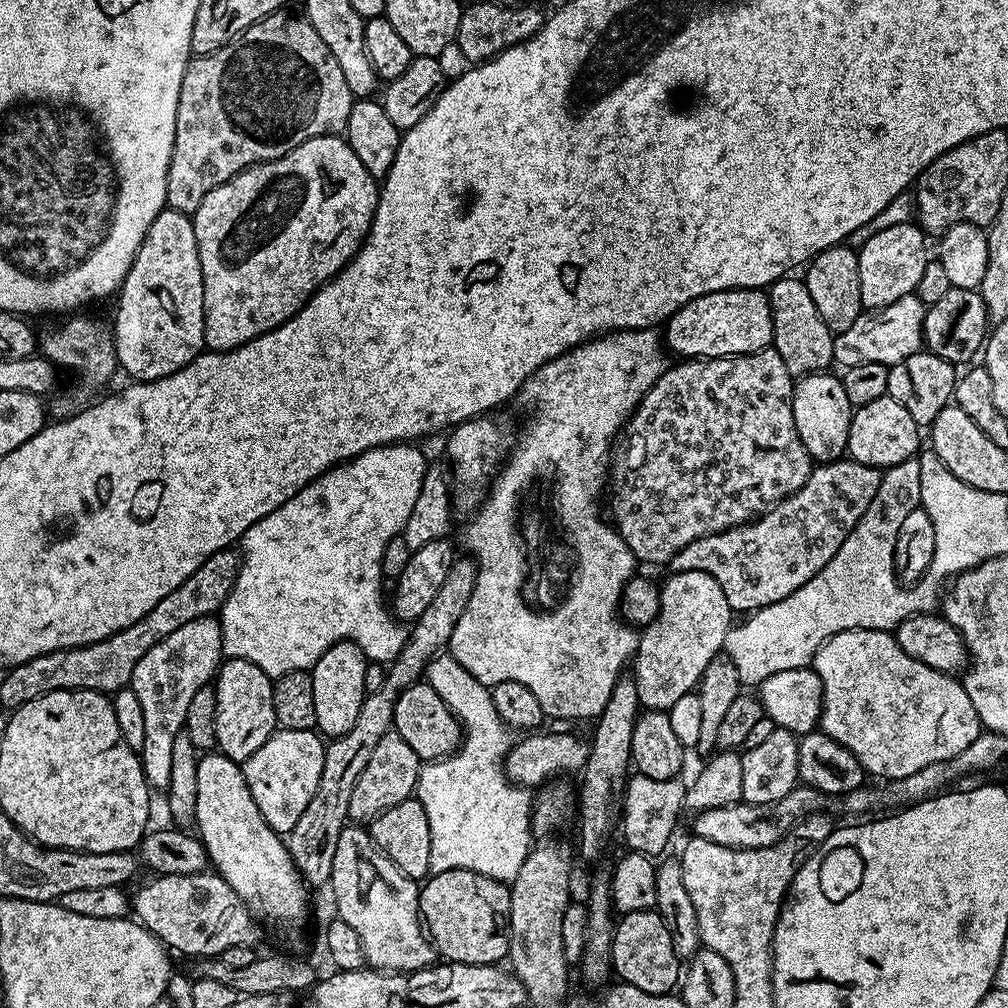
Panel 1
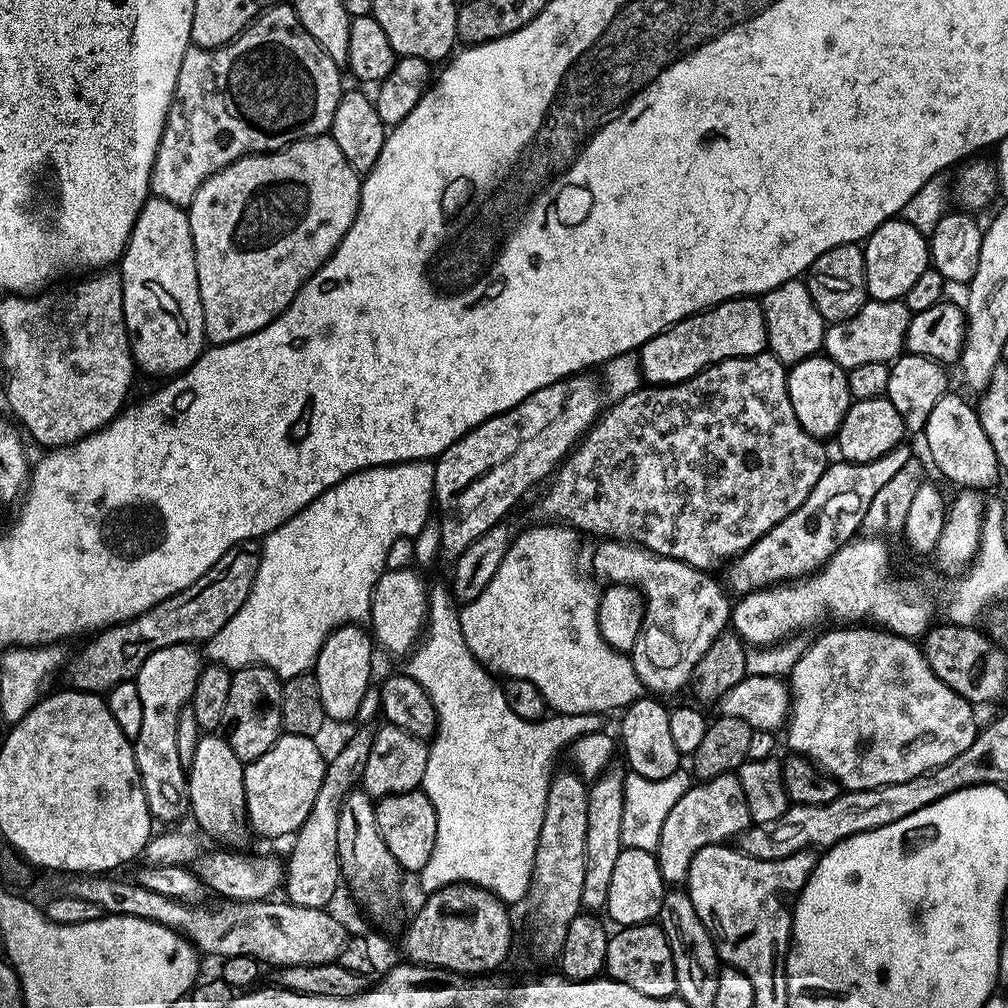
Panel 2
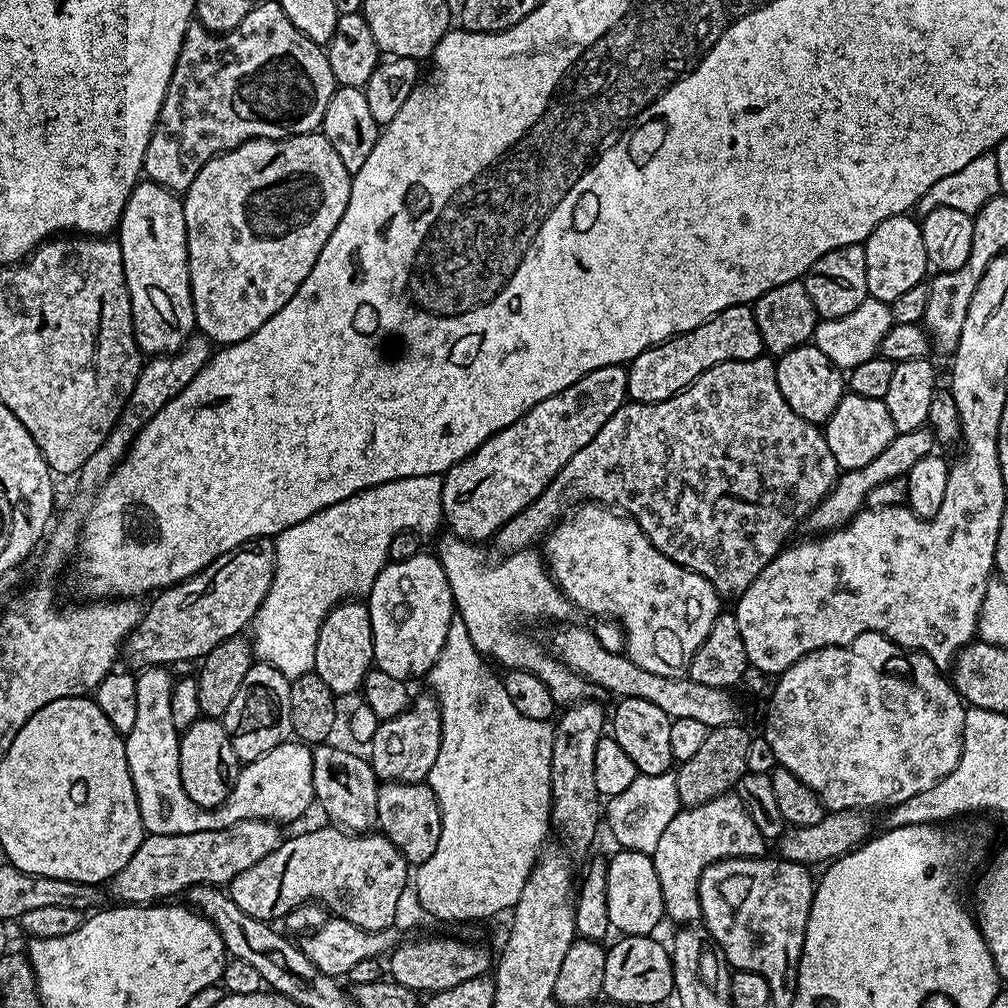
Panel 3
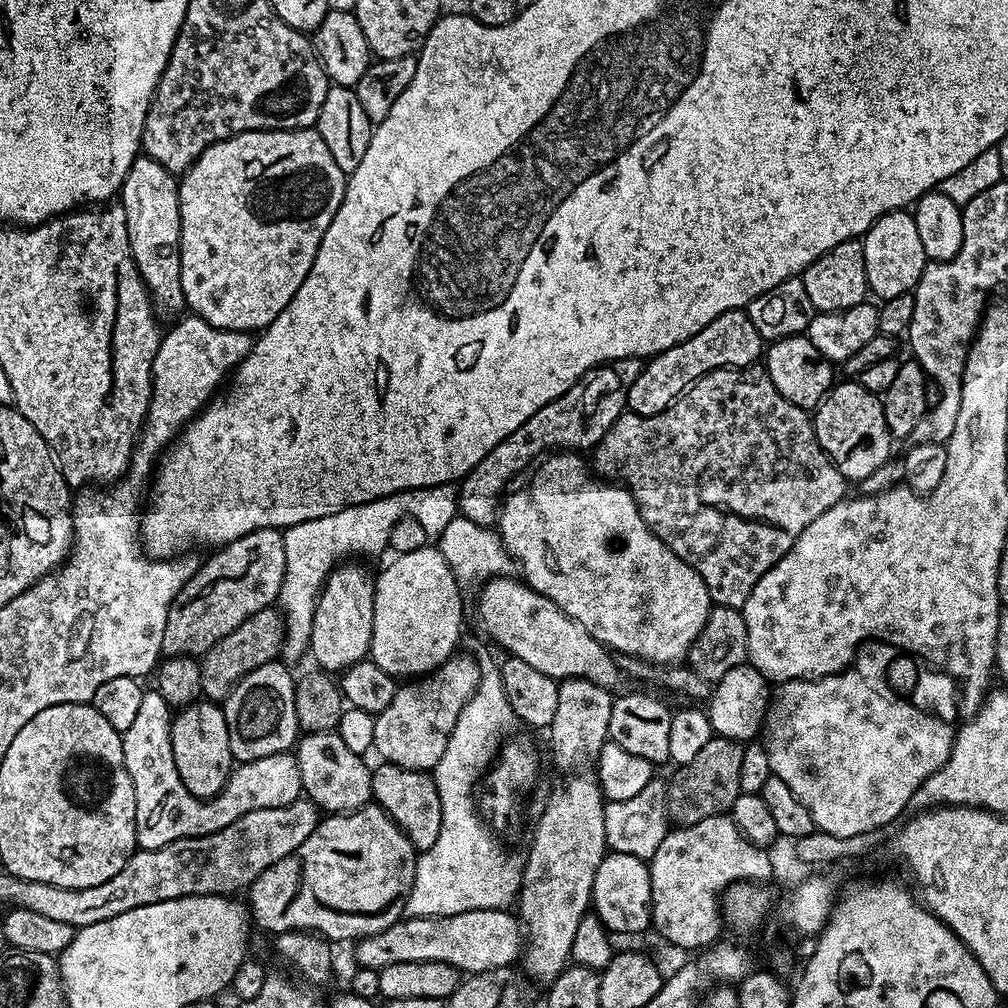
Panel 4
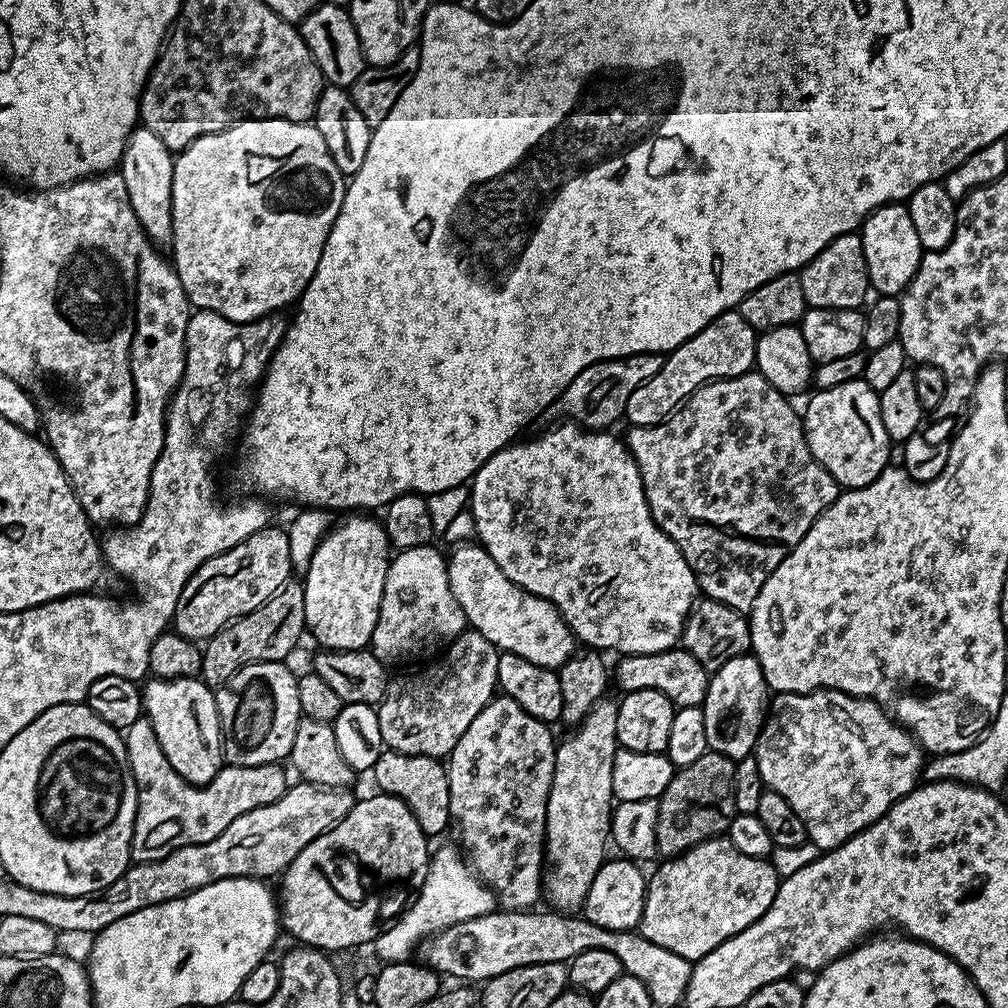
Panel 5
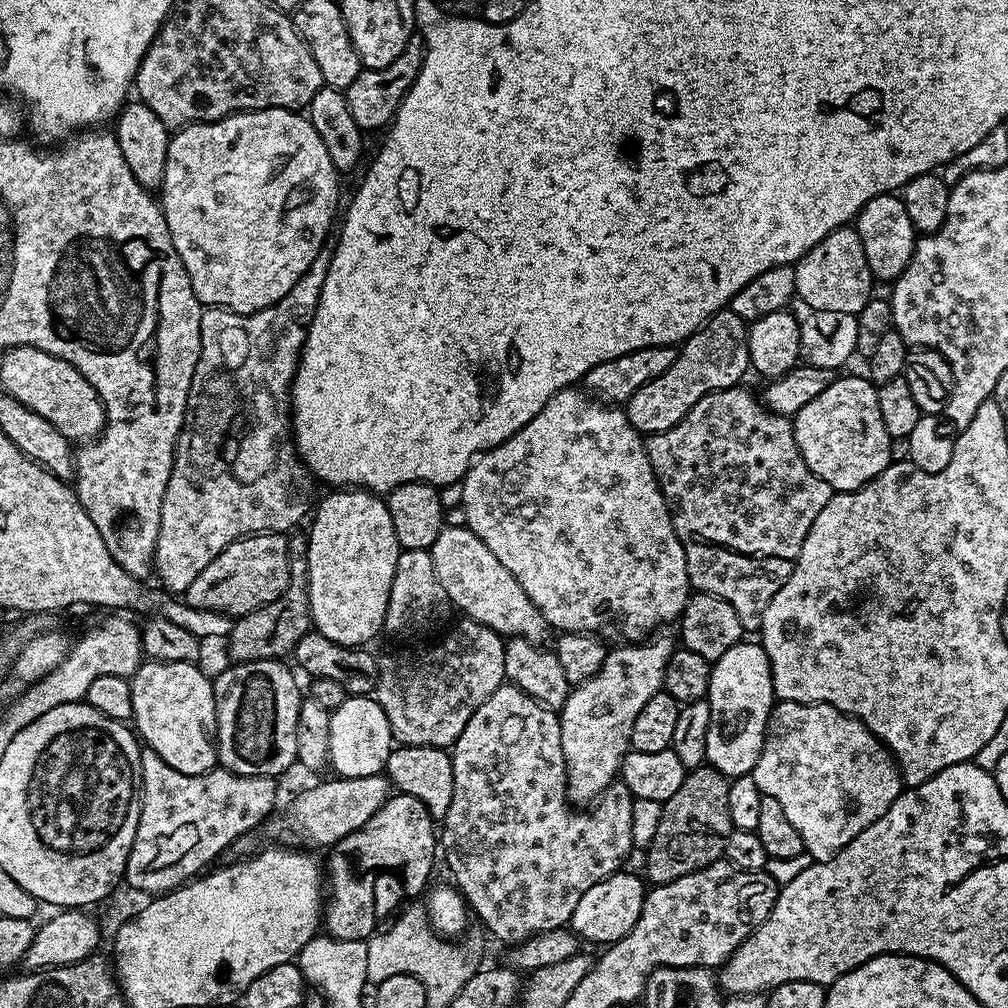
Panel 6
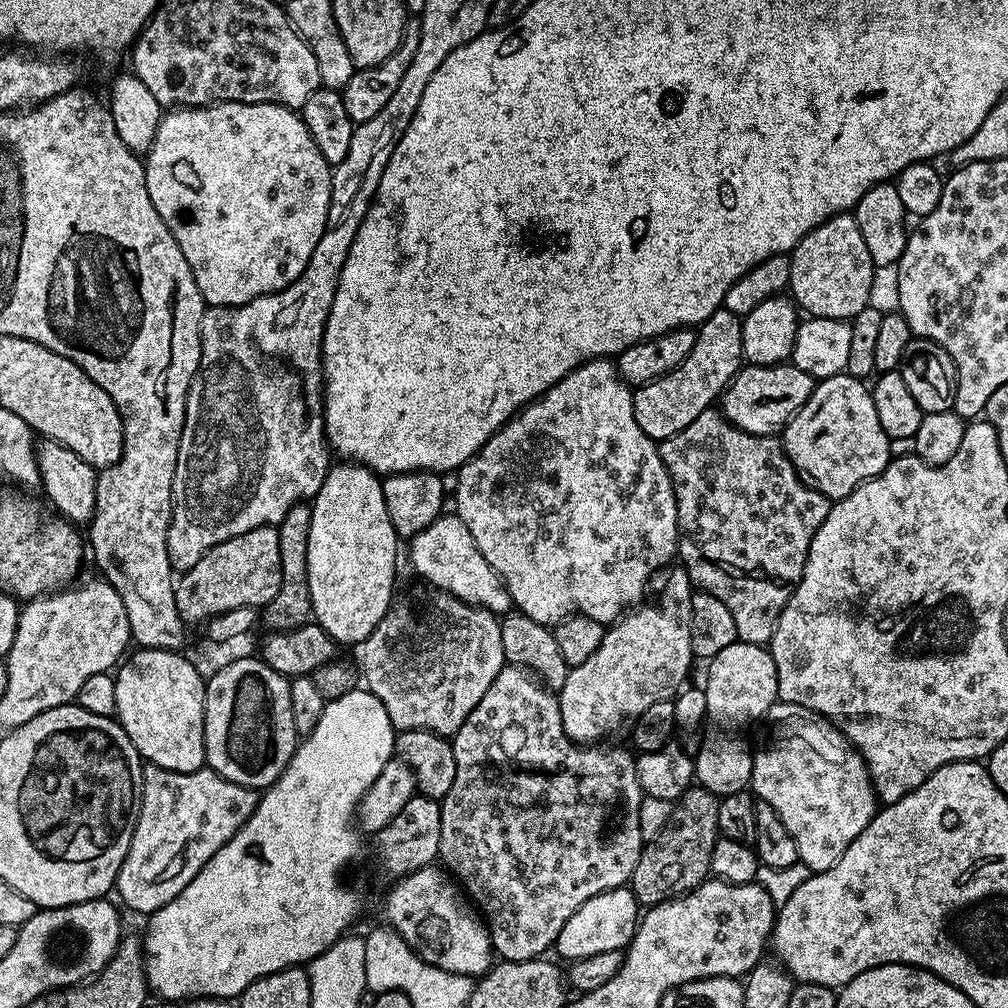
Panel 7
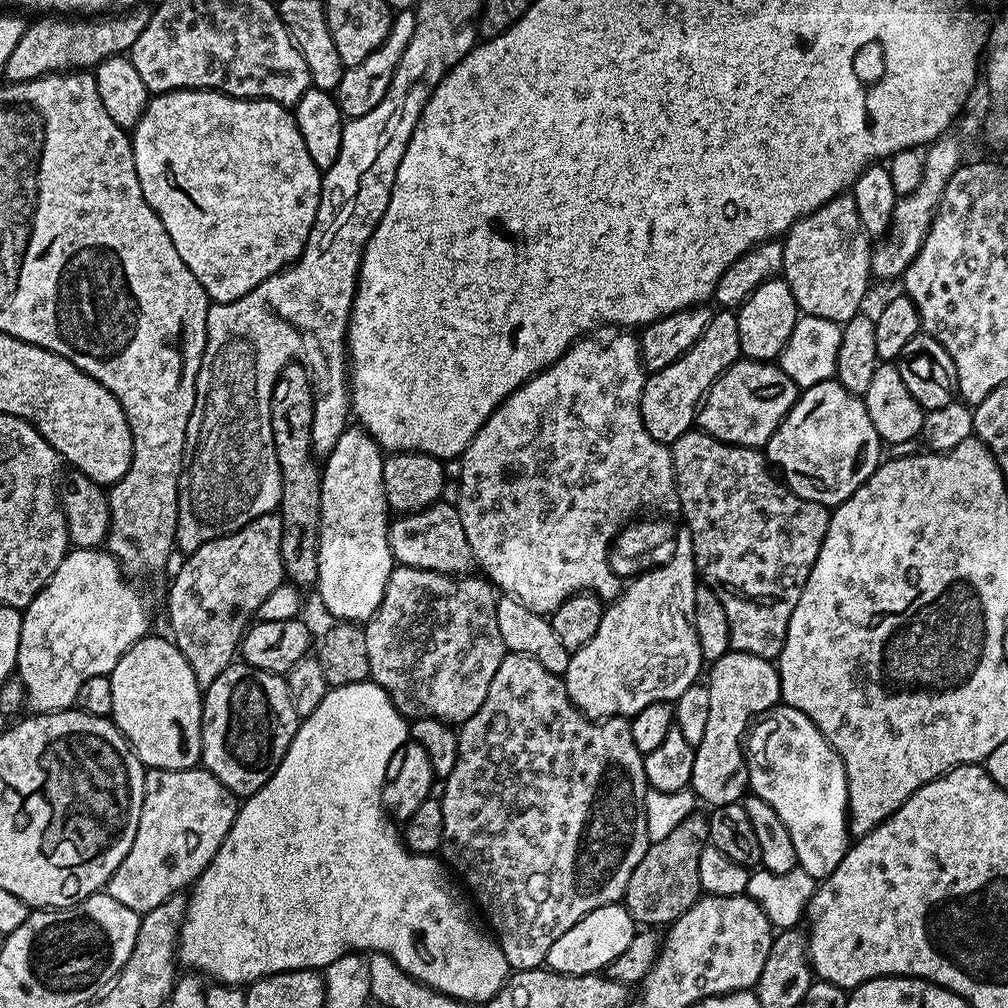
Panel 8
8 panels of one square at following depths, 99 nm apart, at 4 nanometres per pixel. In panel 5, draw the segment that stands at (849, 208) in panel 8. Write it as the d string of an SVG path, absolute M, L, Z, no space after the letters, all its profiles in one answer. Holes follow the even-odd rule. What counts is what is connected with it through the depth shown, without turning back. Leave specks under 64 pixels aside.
M847 232L834 238L834 242L830 242L826 250L822 250L809 264L800 269L798 275L802 282L802 294L806 294L809 308L859 309L870 296L866 254L862 250L860 232Z

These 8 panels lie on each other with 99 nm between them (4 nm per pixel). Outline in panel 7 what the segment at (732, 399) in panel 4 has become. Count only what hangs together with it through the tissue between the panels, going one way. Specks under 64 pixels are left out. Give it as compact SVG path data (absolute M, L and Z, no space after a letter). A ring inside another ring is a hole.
M716 410L698 414L698 418L694 418L694 422L690 422L690 426L686 426L686 430L678 430L678 434L659 441L658 447L662 462L670 474L670 482L674 490L676 509L678 510L678 530L680 531L678 560L687 570L688 579L699 591L714 594L714 598L718 598L718 602L726 602L726 610L730 610L730 614L734 614L734 630L739 643L771 645L772 635L778 626L778 618L782 614L786 602L792 596L793 588L802 578L802 570L808 557L810 542L814 538L818 526L822 526L822 522L826 522L826 514L830 514L833 501L829 500L827 496L823 496L818 490L803 484L798 478L790 458L784 453L783 443L776 436L746 434L746 430L736 428Z

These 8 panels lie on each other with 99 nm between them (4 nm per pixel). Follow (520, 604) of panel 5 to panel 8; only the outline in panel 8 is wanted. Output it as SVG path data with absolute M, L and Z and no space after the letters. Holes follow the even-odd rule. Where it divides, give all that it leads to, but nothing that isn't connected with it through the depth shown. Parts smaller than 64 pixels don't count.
M437 502L420 512L400 514L388 525L393 561L406 568L444 572L448 576L464 574L473 567L472 551L462 530L460 511L451 503Z

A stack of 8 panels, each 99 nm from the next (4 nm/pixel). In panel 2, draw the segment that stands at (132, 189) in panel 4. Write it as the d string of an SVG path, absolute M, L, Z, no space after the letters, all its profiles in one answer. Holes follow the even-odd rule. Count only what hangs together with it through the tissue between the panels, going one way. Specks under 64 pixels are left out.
M160 196L149 198L142 206L124 254L118 261L118 271L120 281L124 284L124 321L128 327L135 367L152 376L164 376L160 378L185 372L206 347L194 238L190 234L187 211L181 205L166 202Z

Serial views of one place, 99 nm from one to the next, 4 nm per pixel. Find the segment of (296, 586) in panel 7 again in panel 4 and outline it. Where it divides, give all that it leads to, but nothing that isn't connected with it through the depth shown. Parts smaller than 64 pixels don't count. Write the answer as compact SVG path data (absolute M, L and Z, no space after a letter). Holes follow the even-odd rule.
M270 607L258 610L258 614L246 618L242 626L230 630L226 638L214 642L214 646L210 646L210 650L200 660L200 691L203 699L213 702L227 700L232 687L246 674L250 674L250 670L258 670L258 666L263 664L271 664L281 655L284 638L284 617L275 607Z

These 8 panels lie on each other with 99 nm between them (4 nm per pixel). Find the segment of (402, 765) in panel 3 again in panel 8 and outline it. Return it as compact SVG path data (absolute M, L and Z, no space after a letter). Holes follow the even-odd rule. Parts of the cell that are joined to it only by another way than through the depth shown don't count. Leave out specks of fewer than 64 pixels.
M393 567L378 610L363 625L366 634L366 654L370 658L370 679L372 683L382 686L382 690L386 690L390 702L394 702L396 709L406 718L412 720L438 718L450 725L459 726L476 713L478 706L482 706L482 702L486 702L486 690L490 690L490 682L494 682L494 674L498 671L498 666L502 666L502 658L506 655L506 649L502 642L502 634L498 634L497 589L483 575L472 575L448 576L444 572L431 572L421 568Z

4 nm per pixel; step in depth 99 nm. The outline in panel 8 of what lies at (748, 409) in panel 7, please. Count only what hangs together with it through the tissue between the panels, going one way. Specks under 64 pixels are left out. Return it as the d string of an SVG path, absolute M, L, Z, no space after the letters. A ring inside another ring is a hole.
M741 358L710 386L696 409L694 424L707 436L727 444L763 449L794 406L797 395L796 383L780 369L779 363Z

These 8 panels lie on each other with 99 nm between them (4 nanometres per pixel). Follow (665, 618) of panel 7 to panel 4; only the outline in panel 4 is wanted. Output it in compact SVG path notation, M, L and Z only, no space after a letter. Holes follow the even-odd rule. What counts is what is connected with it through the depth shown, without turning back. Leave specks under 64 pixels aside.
M572 774L568 780L548 800L532 845L528 848L528 860L523 861L524 880L520 884L518 897L518 919L526 933L526 943L522 949L522 968L529 977L552 982L570 964L574 934L578 934L578 922L589 911L592 903L594 874L604 861L608 839L606 838L606 818L604 817L605 798L600 789L600 781L592 774Z

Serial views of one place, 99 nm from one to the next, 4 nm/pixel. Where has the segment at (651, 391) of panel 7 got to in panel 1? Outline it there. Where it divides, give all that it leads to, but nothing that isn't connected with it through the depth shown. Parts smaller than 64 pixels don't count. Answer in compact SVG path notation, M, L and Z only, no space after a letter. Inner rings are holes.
M731 288L702 294L702 298L694 298L690 302L686 302L686 306L679 308L662 328L662 340L667 351L669 353L677 352L680 355L677 357L689 360L709 360L710 358L741 356L757 352L771 345L773 334L774 322L768 294L767 291L759 288Z

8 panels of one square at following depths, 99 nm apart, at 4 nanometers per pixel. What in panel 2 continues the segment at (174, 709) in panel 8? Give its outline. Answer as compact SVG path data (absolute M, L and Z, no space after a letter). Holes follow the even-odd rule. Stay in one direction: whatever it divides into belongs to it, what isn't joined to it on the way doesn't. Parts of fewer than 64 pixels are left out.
M220 734L201 735L194 750L192 763L187 765L188 772L188 804L192 807L192 816L196 824L204 832L212 836L218 836L232 842L243 838L244 828L246 832L246 813L244 810L244 766L245 761L230 750L227 740Z

